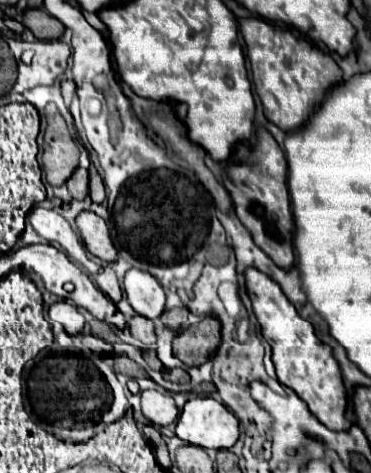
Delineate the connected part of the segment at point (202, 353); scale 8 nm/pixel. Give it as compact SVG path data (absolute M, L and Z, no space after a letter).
M206 316L202 322L182 330L172 346L174 356L182 360L186 366L200 366L204 364L220 344L220 322L214 316Z

